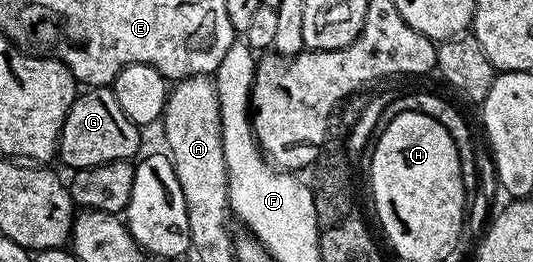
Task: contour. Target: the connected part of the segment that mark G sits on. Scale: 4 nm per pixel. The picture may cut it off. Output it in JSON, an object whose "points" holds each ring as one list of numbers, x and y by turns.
{"points":[[89,87,82,97,81,94,74,96,73,105,61,125,56,152,69,171,90,169,112,161,129,161,138,156,137,148,141,145,138,126,121,110,118,94,113,91,109,87]]}

